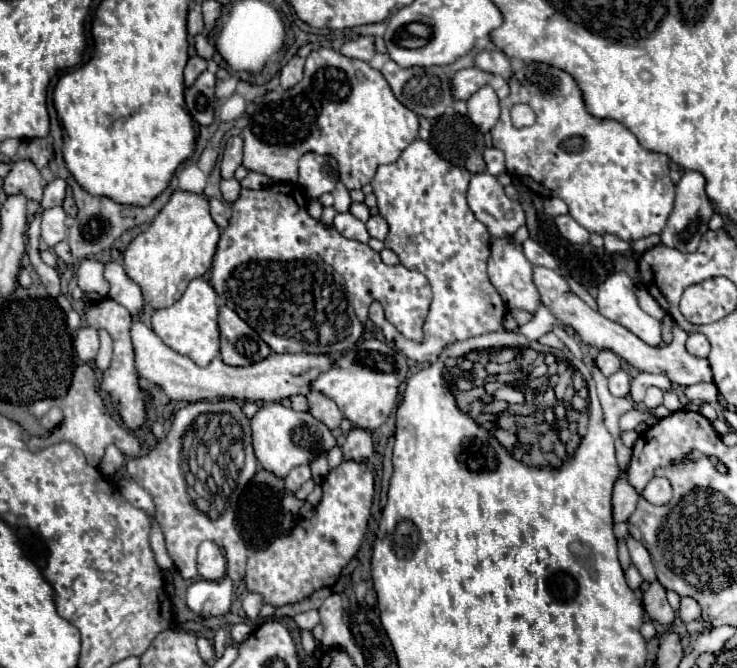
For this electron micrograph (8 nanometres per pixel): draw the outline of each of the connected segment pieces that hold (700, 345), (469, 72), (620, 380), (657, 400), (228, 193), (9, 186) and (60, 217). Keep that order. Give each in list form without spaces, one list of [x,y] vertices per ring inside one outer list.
[[[692,332],[692,334],[688,336],[686,348],[688,348],[688,352],[690,352],[690,354],[700,356],[700,358],[706,358],[706,356],[710,354],[710,342],[708,342],[708,340],[706,340],[706,336],[704,336],[704,334],[700,334],[700,332]]]
[[[464,68],[458,70],[452,78],[452,94],[454,100],[468,100],[478,88],[486,86],[490,82],[490,72],[482,72],[480,68]]]
[[[618,370],[616,374],[608,376],[608,390],[612,396],[620,396],[620,398],[628,398],[630,396],[630,380],[632,376],[624,370]]]
[[[648,388],[648,392],[646,392],[646,398],[644,398],[644,406],[646,408],[656,408],[656,406],[660,406],[662,404],[662,390],[660,388]]]
[[[230,178],[230,180],[222,180],[220,182],[220,190],[224,194],[224,198],[228,202],[234,202],[238,196],[240,196],[240,182],[236,178]]]
[[[30,160],[12,162],[10,174],[4,178],[4,192],[6,194],[26,194],[26,198],[40,202],[44,190],[44,178],[40,176],[38,168]]]
[[[54,206],[42,212],[42,240],[52,248],[56,242],[64,240],[68,234],[66,212],[62,206]]]

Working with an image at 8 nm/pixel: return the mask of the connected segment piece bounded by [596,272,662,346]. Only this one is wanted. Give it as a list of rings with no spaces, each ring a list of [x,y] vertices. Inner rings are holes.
[[[618,272],[606,278],[598,288],[598,310],[608,320],[614,320],[634,332],[640,340],[644,340],[650,346],[662,344],[660,338],[660,322],[652,316],[648,316],[636,302],[634,296],[634,282],[628,278],[628,274]]]

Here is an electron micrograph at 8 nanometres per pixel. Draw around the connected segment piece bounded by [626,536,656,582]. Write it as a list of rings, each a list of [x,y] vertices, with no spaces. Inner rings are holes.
[[[632,536],[626,538],[626,544],[628,544],[628,550],[630,550],[632,564],[638,568],[638,572],[642,574],[642,578],[644,578],[646,582],[654,582],[654,580],[656,580],[656,572],[654,572],[652,558],[650,558],[648,550],[644,548],[644,544],[638,542],[638,540],[634,540]]]

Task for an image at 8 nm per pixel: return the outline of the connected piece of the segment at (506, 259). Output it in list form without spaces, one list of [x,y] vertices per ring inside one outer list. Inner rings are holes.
[[[510,238],[492,240],[490,260],[488,260],[488,276],[502,300],[506,302],[508,310],[526,310],[534,314],[538,310],[538,288],[532,280],[532,264],[526,260],[520,244],[510,244]]]

